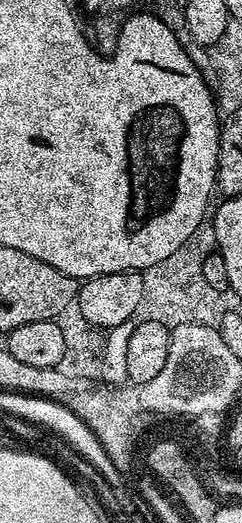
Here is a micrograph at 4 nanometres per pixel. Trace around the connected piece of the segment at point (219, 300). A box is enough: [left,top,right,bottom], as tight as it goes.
[138,243,224,327]

